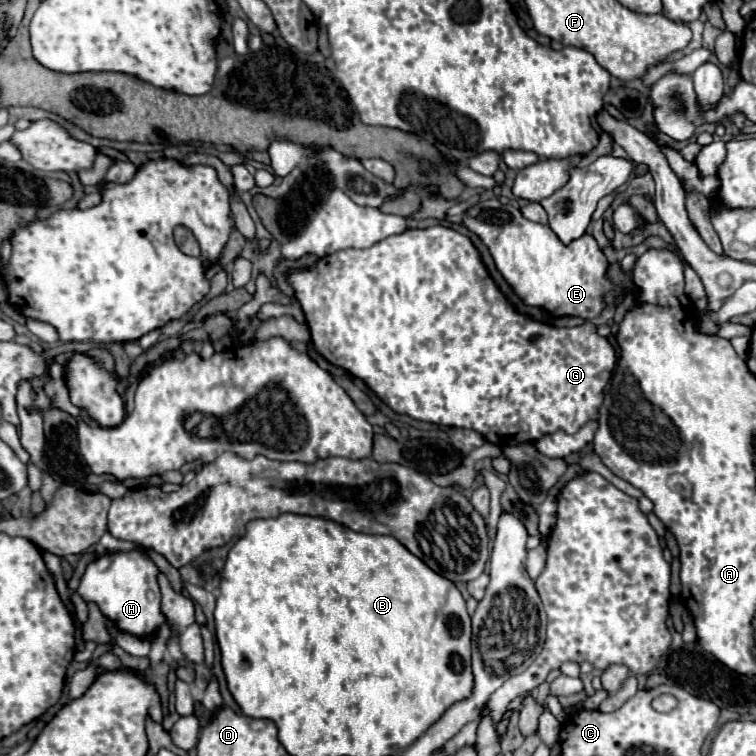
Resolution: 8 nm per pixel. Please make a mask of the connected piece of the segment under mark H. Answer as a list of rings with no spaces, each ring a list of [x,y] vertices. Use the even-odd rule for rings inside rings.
[[[137,549],[127,553],[111,553],[87,565],[77,593],[85,599],[85,603],[95,603],[103,617],[113,621],[117,629],[137,637],[151,637],[165,623],[157,575],[157,565]]]

